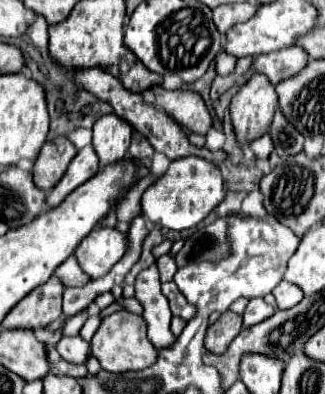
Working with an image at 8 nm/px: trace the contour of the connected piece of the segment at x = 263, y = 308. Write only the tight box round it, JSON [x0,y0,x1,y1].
[243,299,275,327]

